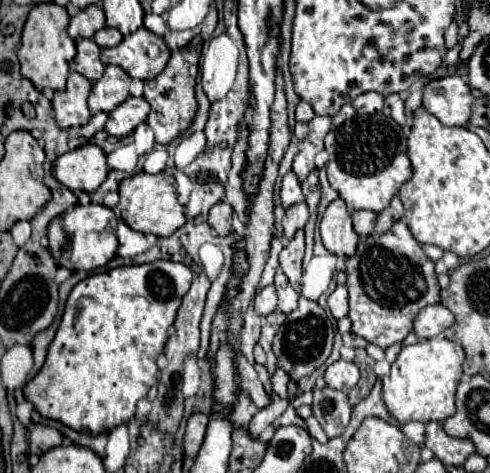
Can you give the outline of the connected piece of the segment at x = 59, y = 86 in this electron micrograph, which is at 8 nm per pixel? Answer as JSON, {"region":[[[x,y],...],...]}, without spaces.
{"region":[[[54,2],[38,4],[28,14],[28,20],[22,32],[22,44],[18,50],[18,60],[22,66],[22,76],[28,78],[38,90],[50,88],[58,92],[66,88],[66,78],[70,74],[70,62],[76,56],[76,42],[66,32],[68,22],[70,22],[70,16],[66,8]]]}

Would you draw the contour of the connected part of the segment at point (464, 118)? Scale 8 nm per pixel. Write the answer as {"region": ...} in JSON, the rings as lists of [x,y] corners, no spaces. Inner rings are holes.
{"region":[[[460,76],[432,80],[424,88],[424,108],[444,126],[468,126],[472,102],[472,90]]]}

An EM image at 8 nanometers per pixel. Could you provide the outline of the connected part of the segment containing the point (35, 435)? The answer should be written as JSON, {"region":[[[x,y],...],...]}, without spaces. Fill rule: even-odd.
{"region":[[[36,424],[30,430],[30,454],[40,456],[40,454],[44,454],[50,448],[56,448],[60,444],[62,444],[62,436],[60,436],[60,432],[56,428]]]}

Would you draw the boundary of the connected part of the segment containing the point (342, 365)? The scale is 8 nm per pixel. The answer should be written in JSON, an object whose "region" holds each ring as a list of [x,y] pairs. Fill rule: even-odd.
{"region":[[[338,360],[338,362],[332,362],[328,368],[326,368],[326,384],[334,390],[342,390],[342,392],[348,392],[356,386],[356,382],[360,380],[360,372],[356,368],[354,362],[346,362],[346,360]]]}

